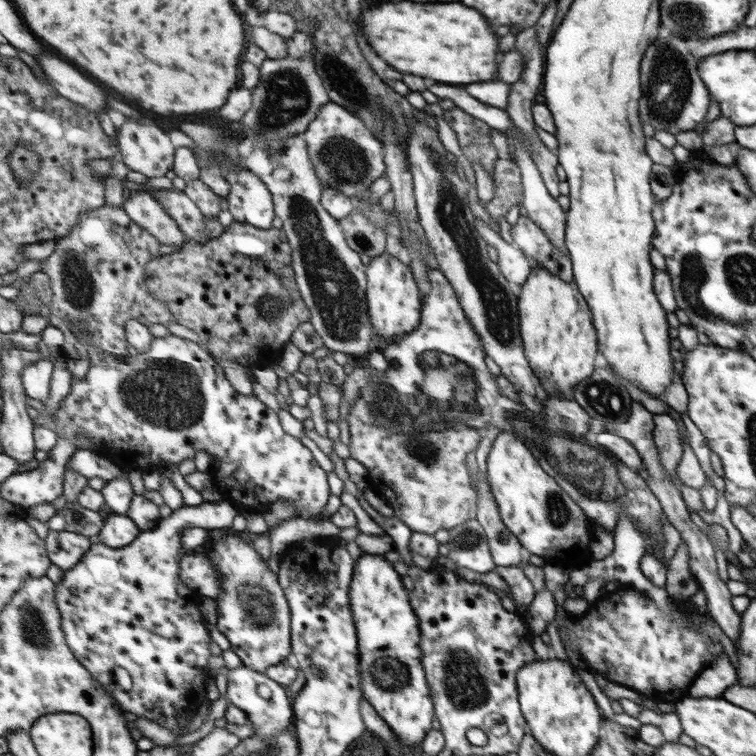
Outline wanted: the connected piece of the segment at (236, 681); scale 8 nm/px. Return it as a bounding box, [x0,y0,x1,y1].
[226,666,293,741]

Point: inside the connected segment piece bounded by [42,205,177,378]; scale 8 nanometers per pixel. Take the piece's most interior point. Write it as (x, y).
(99, 273)

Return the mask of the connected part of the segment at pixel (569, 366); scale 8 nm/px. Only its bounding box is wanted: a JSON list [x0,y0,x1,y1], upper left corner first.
[517,268,598,398]

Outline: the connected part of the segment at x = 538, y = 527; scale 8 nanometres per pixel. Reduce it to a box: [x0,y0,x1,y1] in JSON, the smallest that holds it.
[487,431,588,560]

